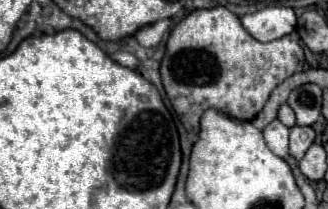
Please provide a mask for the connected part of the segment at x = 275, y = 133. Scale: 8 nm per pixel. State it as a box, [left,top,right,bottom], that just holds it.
[263,121,289,157]

